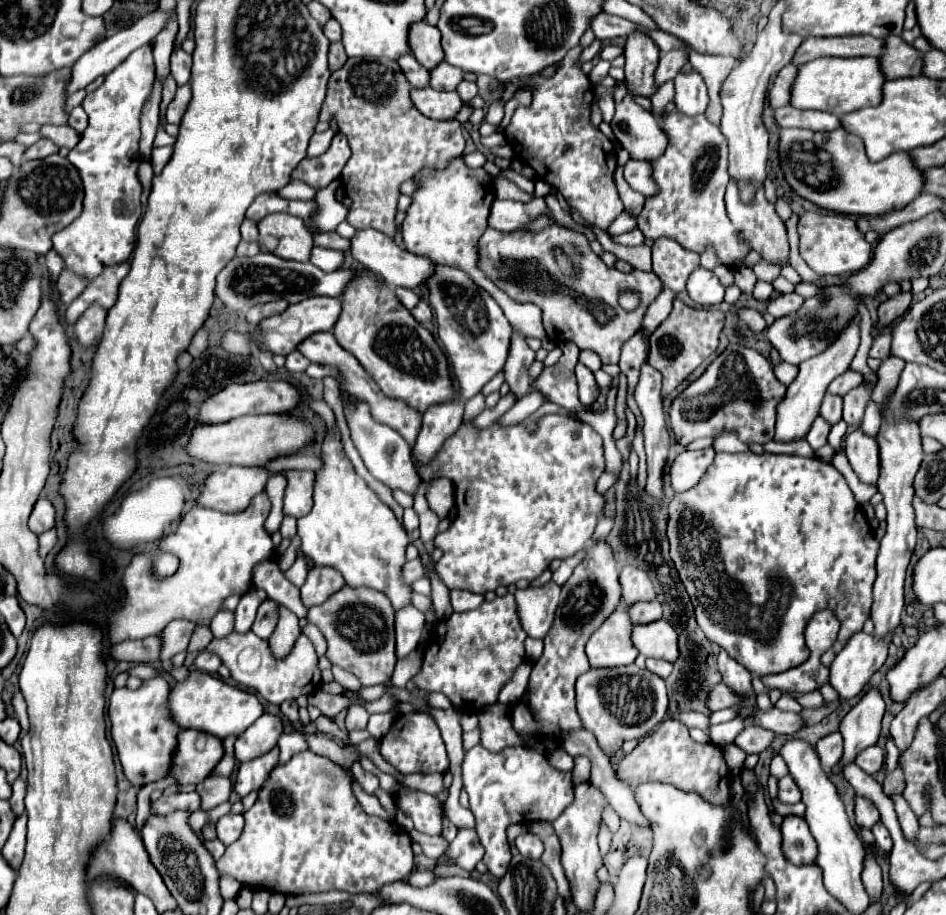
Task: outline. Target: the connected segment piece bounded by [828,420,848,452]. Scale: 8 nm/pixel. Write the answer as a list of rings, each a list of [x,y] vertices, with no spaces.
[[[844,420],[840,421],[840,424],[836,424],[836,426],[832,426],[830,436],[828,436],[828,444],[834,448],[834,452],[838,452],[840,444],[842,444],[842,438],[844,438],[847,430],[848,425],[844,422]]]

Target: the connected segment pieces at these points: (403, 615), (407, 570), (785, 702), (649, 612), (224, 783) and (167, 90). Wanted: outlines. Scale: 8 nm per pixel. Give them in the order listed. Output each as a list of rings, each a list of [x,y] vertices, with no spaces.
[[[414,606],[396,610],[396,658],[406,658],[412,650],[418,648],[426,618]]]
[[[420,558],[410,560],[410,562],[404,566],[404,580],[406,580],[408,584],[412,584],[412,582],[416,582],[416,580],[424,578],[424,576],[426,576],[426,570],[424,570],[424,566],[422,566],[422,560],[420,560]]]
[[[784,694],[784,696],[776,702],[776,708],[784,710],[784,712],[800,712],[800,710],[802,710],[802,706],[800,706],[794,698],[790,698],[788,694]]]
[[[658,600],[634,604],[634,606],[630,606],[628,612],[630,612],[630,618],[634,624],[650,624],[650,622],[656,622],[662,618],[662,606]]]
[[[208,776],[202,784],[196,786],[196,792],[202,796],[202,810],[212,810],[214,806],[230,800],[232,782],[226,778]]]
[[[171,74],[163,82],[162,87],[163,88],[162,88],[162,100],[160,103],[160,118],[161,118],[161,127],[165,129],[165,126],[167,125],[166,121],[167,107],[168,104],[174,98],[175,92],[177,90],[177,84]]]

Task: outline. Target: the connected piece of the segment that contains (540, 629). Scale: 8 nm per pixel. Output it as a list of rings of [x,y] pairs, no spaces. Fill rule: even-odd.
[[[554,582],[544,584],[542,588],[516,590],[518,614],[522,628],[530,638],[544,638],[552,626],[554,610],[558,606],[560,588]]]

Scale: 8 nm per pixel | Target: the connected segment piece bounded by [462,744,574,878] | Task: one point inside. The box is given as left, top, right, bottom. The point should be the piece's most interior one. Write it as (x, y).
(504, 786)

